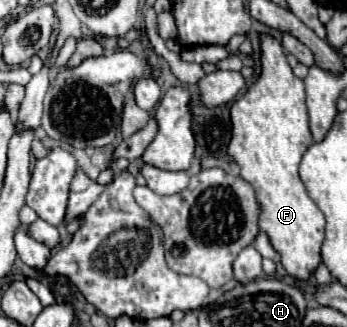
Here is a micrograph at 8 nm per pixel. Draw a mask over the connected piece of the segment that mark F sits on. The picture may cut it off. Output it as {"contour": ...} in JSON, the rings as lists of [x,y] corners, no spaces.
{"contour":[[[261,35],[261,73],[255,83],[231,105],[229,157],[241,167],[241,177],[253,187],[261,209],[259,227],[269,235],[271,245],[281,255],[285,271],[299,279],[309,279],[321,263],[321,241],[325,217],[307,195],[299,177],[303,153],[313,143],[305,105],[305,85],[293,75],[281,43],[271,35]]]}

